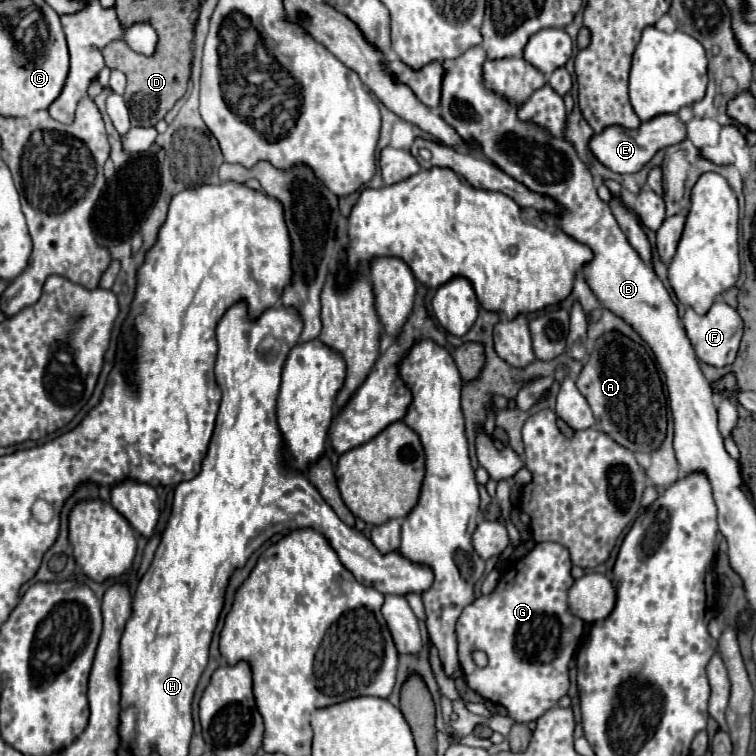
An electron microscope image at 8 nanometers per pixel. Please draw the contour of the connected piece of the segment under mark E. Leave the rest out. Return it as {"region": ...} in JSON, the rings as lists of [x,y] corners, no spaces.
{"region":[[[663,113],[657,115],[645,123],[641,123],[637,129],[623,129],[623,127],[607,127],[603,133],[593,135],[589,147],[593,155],[611,171],[615,173],[637,173],[643,169],[649,159],[665,147],[671,147],[675,143],[681,143],[687,137],[687,125],[679,119],[675,113]]]}

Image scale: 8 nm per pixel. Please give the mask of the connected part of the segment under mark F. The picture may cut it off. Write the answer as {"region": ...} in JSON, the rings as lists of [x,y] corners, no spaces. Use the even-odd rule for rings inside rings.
{"region":[[[713,303],[713,307],[705,315],[697,315],[689,307],[683,317],[683,327],[685,327],[685,333],[693,345],[699,361],[713,365],[713,367],[725,367],[735,361],[739,341],[743,335],[743,321],[741,321],[739,313],[733,307],[729,307],[727,303]]]}

